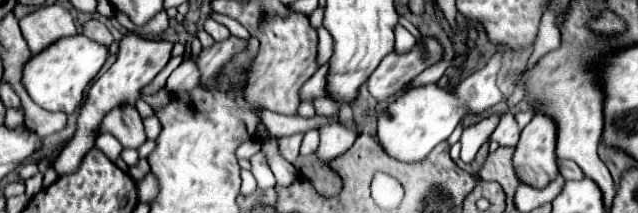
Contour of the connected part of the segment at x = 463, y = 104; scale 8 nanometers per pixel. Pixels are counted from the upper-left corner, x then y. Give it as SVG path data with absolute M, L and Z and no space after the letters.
M493 55L485 69L471 73L459 81L449 81L449 87L439 87L439 83L429 83L407 91L407 95L399 97L385 115L377 121L377 137L383 149L399 159L399 161L419 161L429 155L429 151L445 141L459 123L465 121L467 115L481 115L489 107L501 102L501 93L497 89L497 73L501 69L499 55Z

